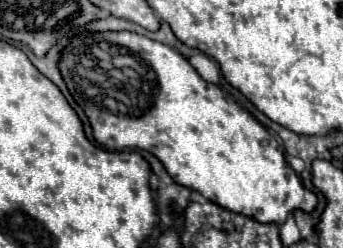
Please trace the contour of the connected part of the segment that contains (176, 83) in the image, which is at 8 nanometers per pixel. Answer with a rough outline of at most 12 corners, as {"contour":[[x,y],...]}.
{"contour":[[86,33],[62,77],[106,149],[258,223],[316,193],[176,49]]}

